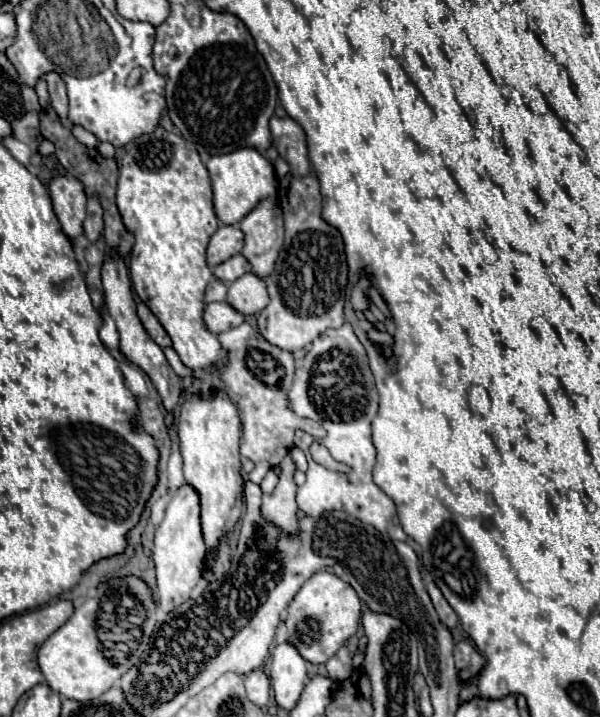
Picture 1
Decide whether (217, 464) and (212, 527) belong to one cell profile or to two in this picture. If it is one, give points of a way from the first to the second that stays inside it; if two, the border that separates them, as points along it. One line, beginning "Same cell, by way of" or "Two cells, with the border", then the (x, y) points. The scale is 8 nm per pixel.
Same cell, by way of (213, 494)

